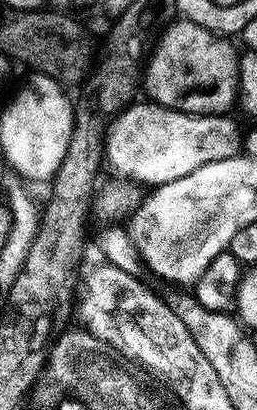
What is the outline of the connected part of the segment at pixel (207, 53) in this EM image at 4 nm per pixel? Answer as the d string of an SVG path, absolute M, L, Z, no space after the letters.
M183 18L173 19L155 37L142 68L142 88L143 91L144 88L148 91L147 99L151 103L161 104L163 108L188 112L191 116L215 116L227 113L229 111L227 108L231 104L233 107L238 98L238 60L235 55L232 57L231 50L220 40L223 39L217 38L194 22Z

